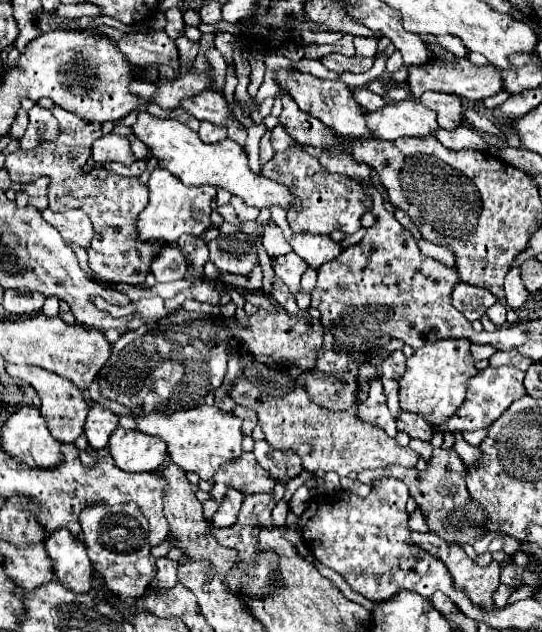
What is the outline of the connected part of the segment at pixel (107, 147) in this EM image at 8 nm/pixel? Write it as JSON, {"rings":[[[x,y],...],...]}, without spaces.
{"rings":[[[104,135],[100,139],[96,139],[96,143],[92,145],[92,157],[100,163],[110,163],[110,161],[122,161],[126,165],[130,165],[136,157],[130,151],[130,143],[128,137],[122,135]]]}

